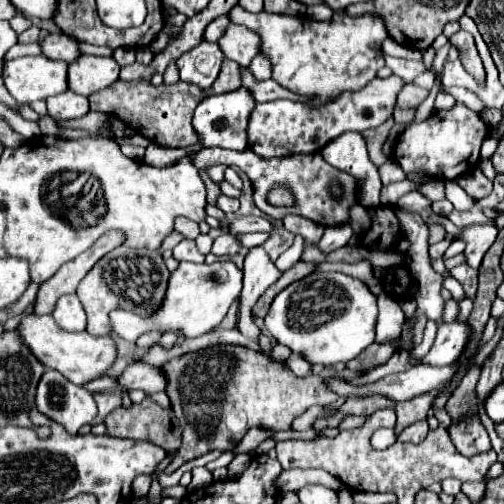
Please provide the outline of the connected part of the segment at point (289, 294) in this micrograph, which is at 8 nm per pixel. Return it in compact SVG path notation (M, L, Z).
M314 272L278 294L264 322L278 344L302 354L310 364L334 366L356 358L374 342L376 318L376 296L364 282L340 272Z

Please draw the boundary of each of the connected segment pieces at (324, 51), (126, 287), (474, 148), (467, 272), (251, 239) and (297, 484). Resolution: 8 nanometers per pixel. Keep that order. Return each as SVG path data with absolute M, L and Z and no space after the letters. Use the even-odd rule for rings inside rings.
M234 6L230 10L230 20L244 24L246 28L254 30L262 36L262 52L272 60L272 80L276 80L280 86L288 88L296 94L314 94L316 100L312 104L320 106L338 96L344 90L360 90L364 88L378 72L378 68L384 66L380 44L388 38L386 26L380 18L374 18L374 14L366 14L360 18L350 18L346 14L334 14L330 22L316 22L310 20L306 26L302 18L298 16L286 16L286 14L250 14L242 10L240 6ZM358 54L366 56L370 64L360 70L356 76L350 76L348 64Z
M124 246L108 252L102 260L96 262L96 266L86 274L86 278L78 286L78 298L88 314L86 332L94 336L108 336L108 314L114 308L132 310L136 314L152 314L154 310L158 310L166 294L168 276L170 272L160 252L140 250L134 254L134 250L126 250Z
M456 102L450 110L434 112L430 118L408 126L396 144L394 158L404 172L422 172L440 180L454 180L468 168L478 166L480 146L490 136L490 126L482 116L462 102Z
M462 264L462 266L456 266L452 268L452 276L462 284L464 292L468 298L474 298L476 296L476 288L478 288L478 270Z
M268 232L241 234L237 235L236 238L238 238L242 247L252 248L264 243L266 236L269 236Z
M288 470L288 472L280 472L280 476L276 478L274 486L282 492L288 492L288 490L300 490L302 486L306 484L314 484L314 482L320 482L324 486L330 486L332 490L344 490L346 486L342 486L332 474L326 474L324 470Z

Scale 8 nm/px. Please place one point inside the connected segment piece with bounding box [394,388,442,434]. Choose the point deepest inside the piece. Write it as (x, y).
(411, 410)

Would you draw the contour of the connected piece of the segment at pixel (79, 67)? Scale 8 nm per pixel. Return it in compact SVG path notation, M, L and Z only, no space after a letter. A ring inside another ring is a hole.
M80 54L68 66L68 88L76 94L88 96L96 90L102 90L118 80L120 66L114 58L104 56L88 56Z

